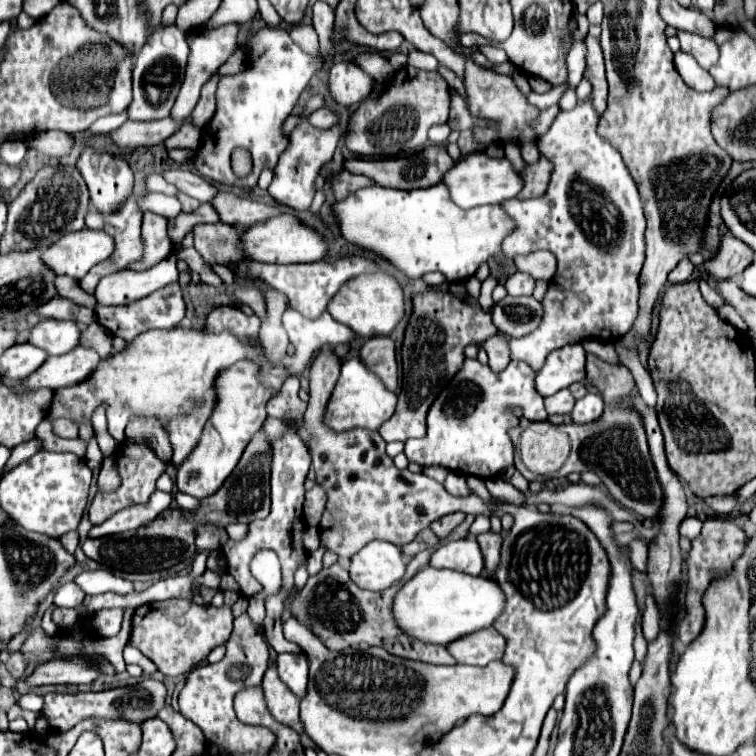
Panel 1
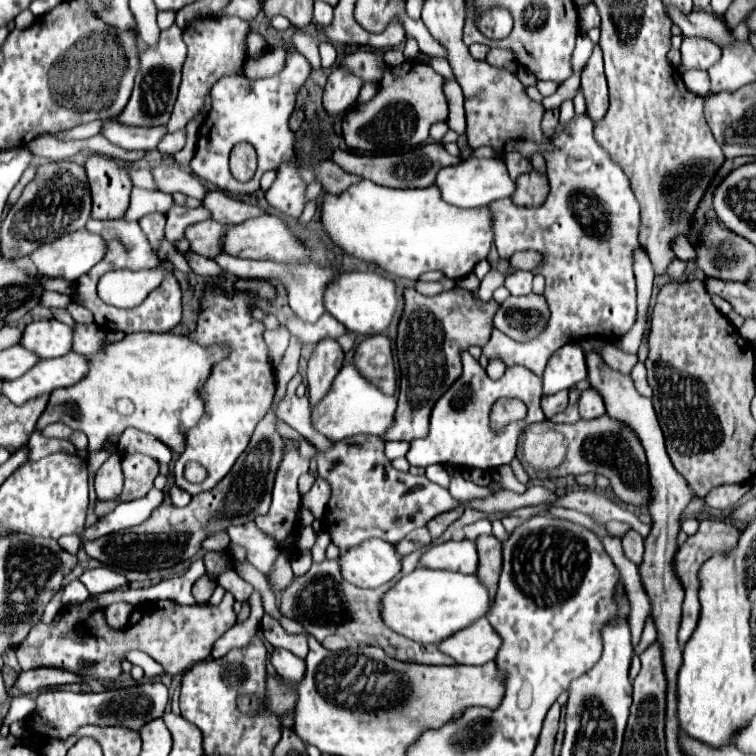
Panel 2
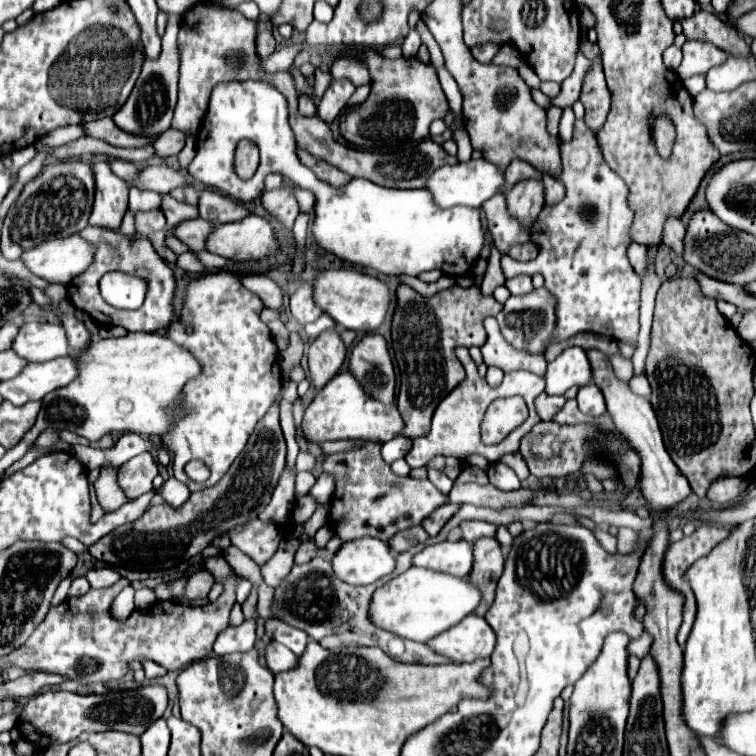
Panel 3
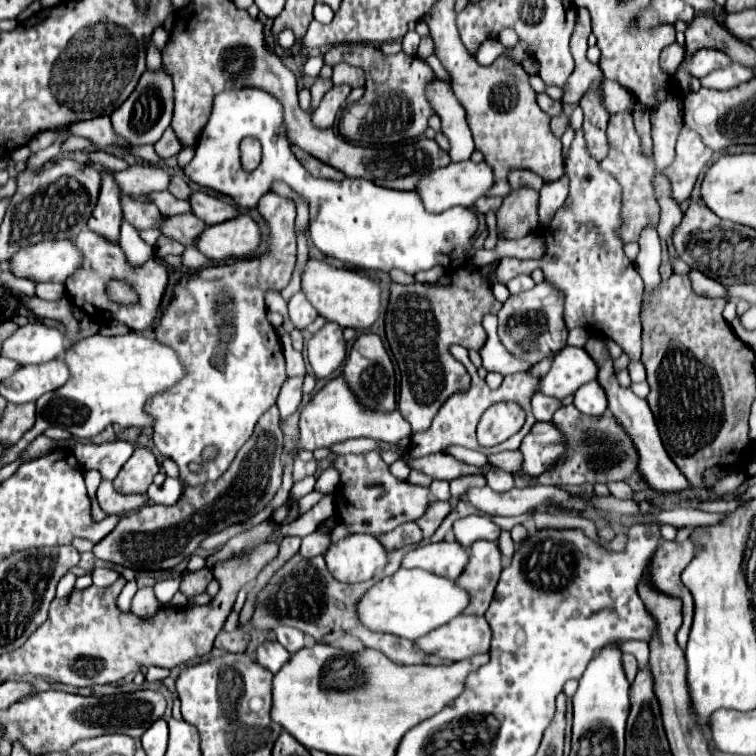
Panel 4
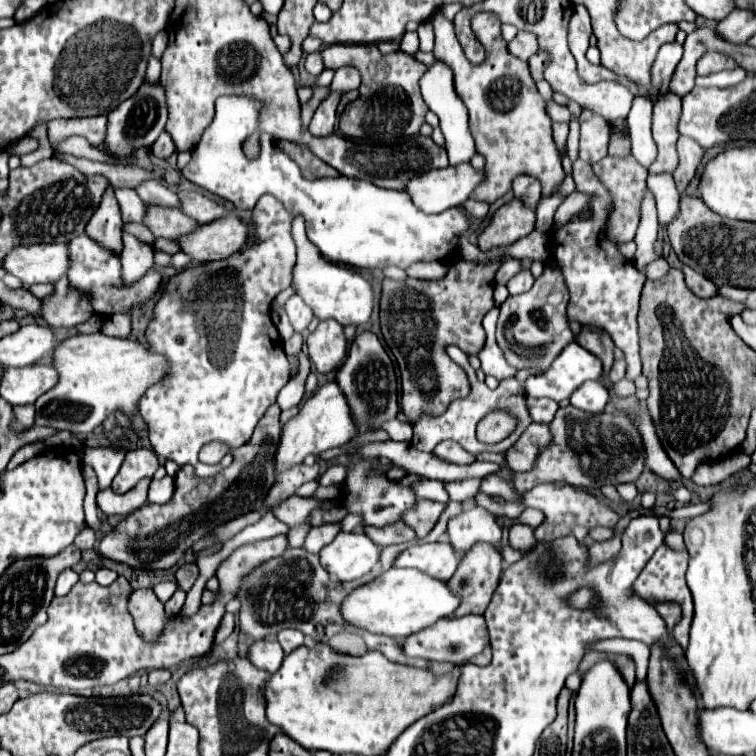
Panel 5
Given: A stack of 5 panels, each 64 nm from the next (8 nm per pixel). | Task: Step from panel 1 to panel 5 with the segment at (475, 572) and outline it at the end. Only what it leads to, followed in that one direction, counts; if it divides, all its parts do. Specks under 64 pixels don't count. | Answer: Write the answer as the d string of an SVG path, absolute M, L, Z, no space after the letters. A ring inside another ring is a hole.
M436 542L436 544L416 544L406 548L396 558L396 568L416 568L430 576L436 576L438 580L448 582L454 572L458 570L462 556L452 548L448 542Z

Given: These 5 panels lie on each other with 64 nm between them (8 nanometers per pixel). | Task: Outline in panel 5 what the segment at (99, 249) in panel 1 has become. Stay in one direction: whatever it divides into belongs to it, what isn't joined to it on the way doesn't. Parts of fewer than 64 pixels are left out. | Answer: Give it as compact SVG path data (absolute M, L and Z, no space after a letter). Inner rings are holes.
M68 244L20 246L4 258L2 268L26 284L56 284L70 268L70 250Z

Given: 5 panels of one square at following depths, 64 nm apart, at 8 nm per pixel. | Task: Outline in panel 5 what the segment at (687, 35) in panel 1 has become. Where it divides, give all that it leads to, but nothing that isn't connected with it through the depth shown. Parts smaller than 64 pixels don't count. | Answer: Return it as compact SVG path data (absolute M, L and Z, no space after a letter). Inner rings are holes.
M706 52L698 64L696 64L696 74L698 76L708 76L712 72L720 72L720 70L728 70L728 68L734 68L736 62L724 54L718 54L718 52Z

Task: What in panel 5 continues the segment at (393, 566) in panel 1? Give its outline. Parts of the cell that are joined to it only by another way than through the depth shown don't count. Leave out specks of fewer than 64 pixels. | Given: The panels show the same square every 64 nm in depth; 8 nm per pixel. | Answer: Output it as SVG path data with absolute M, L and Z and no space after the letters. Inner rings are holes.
M356 530L356 532L340 532L328 546L322 548L320 552L320 562L324 564L326 572L334 578L334 580L340 580L340 582L348 582L348 580L358 580L362 578L364 574L368 574L378 562L380 562L380 548L362 532L362 530Z

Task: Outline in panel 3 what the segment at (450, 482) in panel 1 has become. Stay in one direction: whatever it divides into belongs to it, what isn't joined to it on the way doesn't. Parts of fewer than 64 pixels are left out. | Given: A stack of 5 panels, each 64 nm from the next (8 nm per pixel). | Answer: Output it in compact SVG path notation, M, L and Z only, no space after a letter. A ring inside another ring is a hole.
M468 482L468 484L454 484L448 496L450 496L450 502L476 504L476 506L502 510L506 506L522 508L524 502L532 498L532 490L522 488L522 490L516 490L516 492L502 492L502 490L494 488L492 484L480 486L480 484Z

